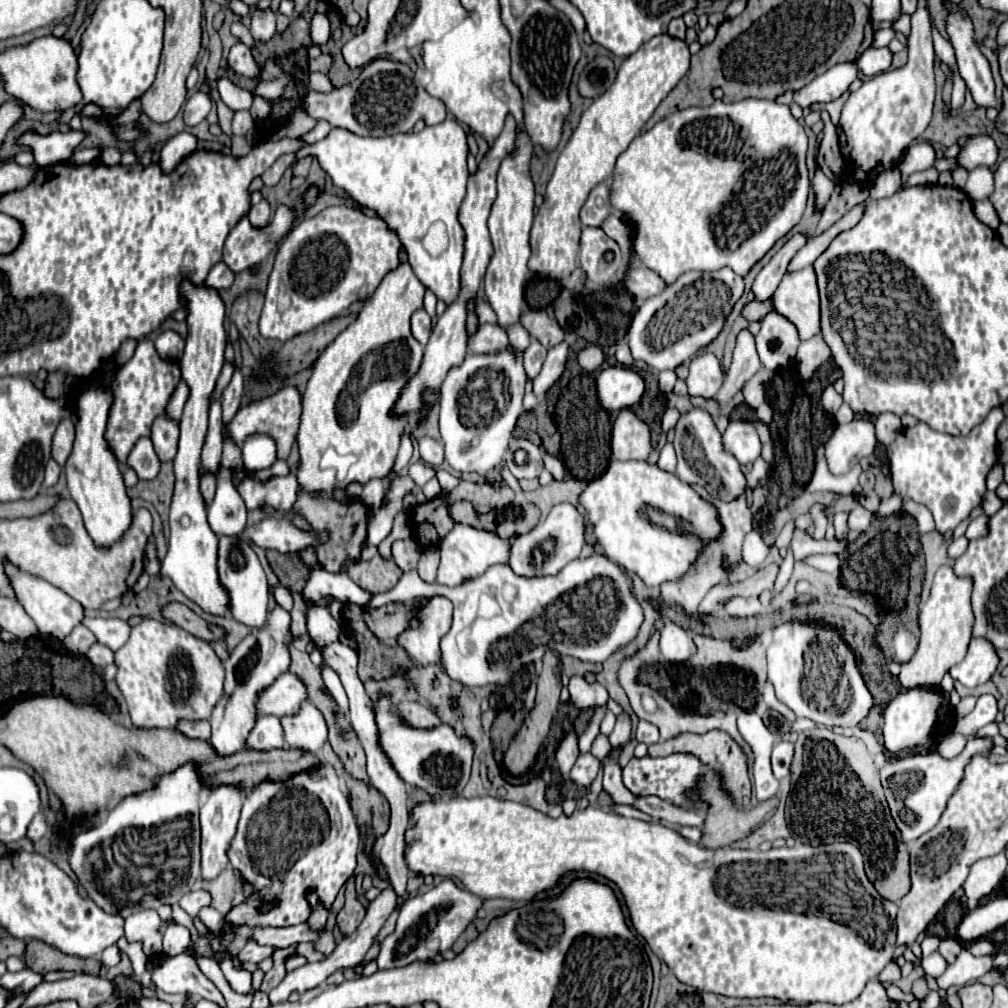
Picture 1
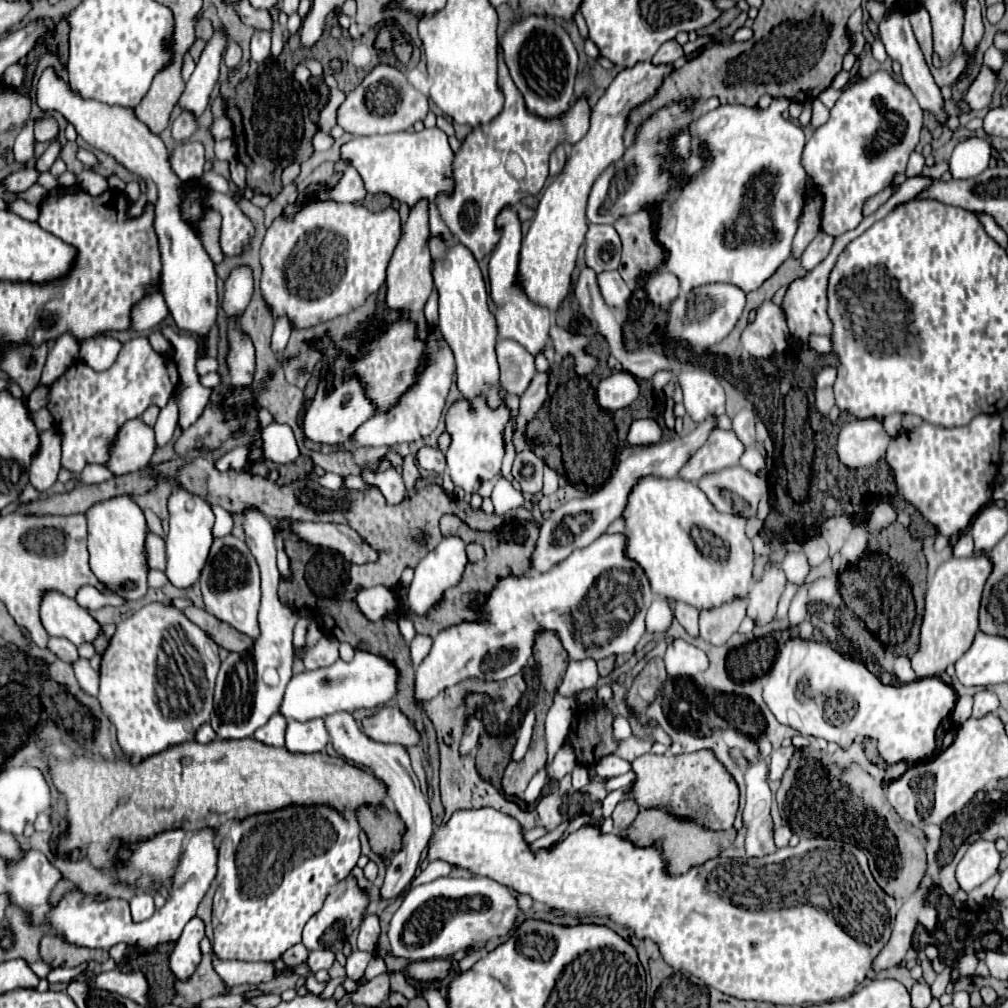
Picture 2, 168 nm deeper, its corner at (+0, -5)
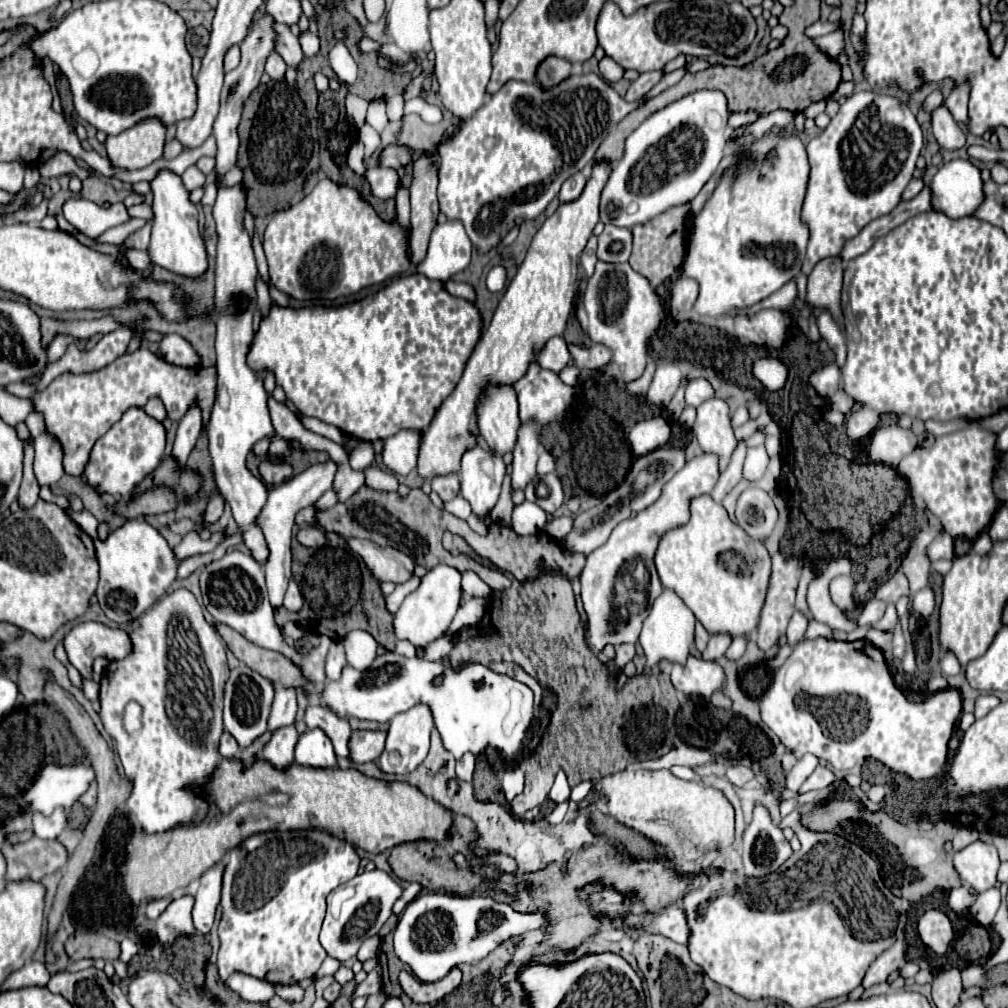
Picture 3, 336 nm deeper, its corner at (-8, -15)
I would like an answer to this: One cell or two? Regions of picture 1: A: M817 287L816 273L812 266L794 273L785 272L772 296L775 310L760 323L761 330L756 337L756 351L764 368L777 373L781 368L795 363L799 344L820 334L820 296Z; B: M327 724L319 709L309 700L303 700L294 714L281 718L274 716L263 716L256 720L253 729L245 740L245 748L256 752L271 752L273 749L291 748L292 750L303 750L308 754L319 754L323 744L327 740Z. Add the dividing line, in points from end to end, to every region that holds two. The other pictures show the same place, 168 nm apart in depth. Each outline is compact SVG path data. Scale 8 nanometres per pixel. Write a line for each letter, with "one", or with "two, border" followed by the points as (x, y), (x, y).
A: two, border (775, 309), (795, 327), (802, 341)
B: two, border (280, 718), (283, 740), (287, 746)

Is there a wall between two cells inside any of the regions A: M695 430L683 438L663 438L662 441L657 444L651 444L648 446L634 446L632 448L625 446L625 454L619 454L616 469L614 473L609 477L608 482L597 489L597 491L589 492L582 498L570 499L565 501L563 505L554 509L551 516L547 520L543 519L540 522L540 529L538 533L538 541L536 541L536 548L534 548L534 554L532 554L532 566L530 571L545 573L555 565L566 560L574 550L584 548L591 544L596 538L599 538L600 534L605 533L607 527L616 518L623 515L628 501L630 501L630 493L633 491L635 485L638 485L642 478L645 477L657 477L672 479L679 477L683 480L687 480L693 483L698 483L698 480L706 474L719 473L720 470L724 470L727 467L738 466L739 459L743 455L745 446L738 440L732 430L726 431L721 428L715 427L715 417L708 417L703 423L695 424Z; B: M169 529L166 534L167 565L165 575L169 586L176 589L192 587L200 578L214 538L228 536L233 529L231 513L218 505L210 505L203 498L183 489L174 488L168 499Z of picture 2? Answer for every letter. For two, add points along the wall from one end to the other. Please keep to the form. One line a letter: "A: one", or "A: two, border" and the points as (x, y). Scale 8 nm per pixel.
A: two, border (714, 426), (706, 440), (678, 469), (678, 476)
B: two, border (212, 505), (214, 522), (211, 534), (214, 537)

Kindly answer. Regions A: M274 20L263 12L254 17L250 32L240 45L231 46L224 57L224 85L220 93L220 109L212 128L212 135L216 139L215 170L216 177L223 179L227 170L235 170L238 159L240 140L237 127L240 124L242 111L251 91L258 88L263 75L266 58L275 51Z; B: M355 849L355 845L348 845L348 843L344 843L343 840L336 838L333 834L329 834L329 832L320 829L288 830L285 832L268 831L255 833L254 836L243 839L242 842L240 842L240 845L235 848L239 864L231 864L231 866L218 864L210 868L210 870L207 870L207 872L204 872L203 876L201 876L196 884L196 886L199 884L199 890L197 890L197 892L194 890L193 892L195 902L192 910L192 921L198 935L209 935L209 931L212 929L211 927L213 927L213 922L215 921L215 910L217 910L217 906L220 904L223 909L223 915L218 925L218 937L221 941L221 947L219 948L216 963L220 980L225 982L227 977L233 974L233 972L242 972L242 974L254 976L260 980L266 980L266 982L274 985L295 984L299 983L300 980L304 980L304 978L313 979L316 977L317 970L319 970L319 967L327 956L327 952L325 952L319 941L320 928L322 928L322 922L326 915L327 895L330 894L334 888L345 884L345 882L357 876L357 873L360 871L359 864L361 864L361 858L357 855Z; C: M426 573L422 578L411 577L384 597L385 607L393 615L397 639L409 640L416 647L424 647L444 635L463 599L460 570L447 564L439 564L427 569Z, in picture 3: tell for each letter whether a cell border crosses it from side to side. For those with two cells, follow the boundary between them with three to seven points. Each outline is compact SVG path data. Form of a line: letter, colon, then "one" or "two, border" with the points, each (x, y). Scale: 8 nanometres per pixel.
A: two, border (240, 45), (239, 63), (233, 69), (224, 73)
B: two, border (223, 864), (219, 894), (220, 903)
C: two, border (420, 578), (418, 585), (399, 604), (394, 615)

